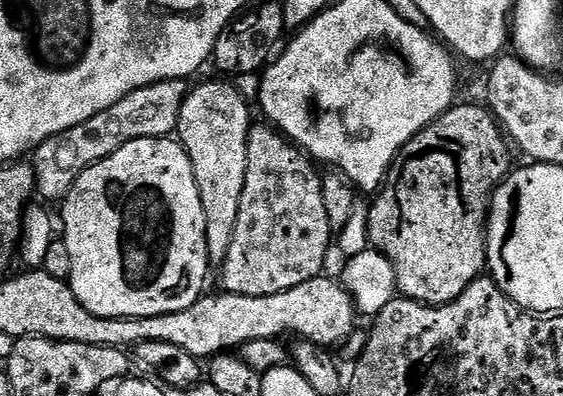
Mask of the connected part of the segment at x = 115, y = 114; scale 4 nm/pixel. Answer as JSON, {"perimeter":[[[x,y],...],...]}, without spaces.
{"perimeter":[[[189,79],[161,80],[140,90],[132,90],[132,94],[120,98],[116,106],[108,106],[108,110],[88,118],[88,122],[80,122],[80,126],[72,126],[37,145],[38,157],[32,160],[37,195],[42,195],[43,201],[61,201],[70,193],[76,178],[80,178],[84,170],[108,158],[120,150],[120,146],[140,138],[169,137],[178,127],[180,110],[191,87]]]}

